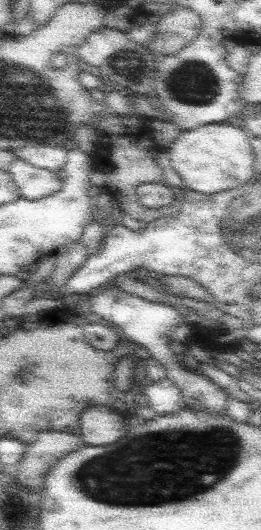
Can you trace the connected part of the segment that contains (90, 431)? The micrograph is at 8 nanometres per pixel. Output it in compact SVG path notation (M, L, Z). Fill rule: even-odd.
M92 406L80 420L82 438L90 446L106 446L122 438L128 432L128 422L122 414L106 406Z

